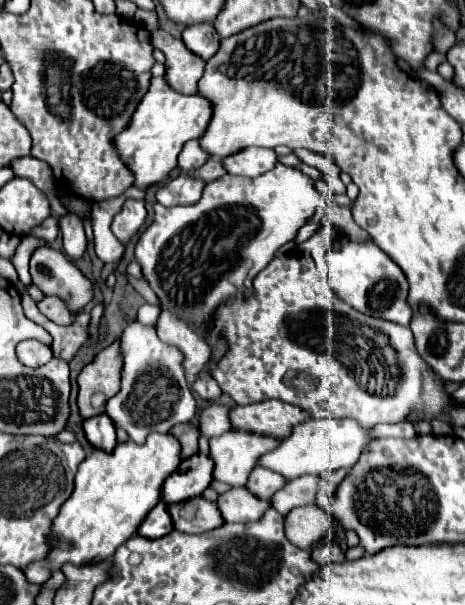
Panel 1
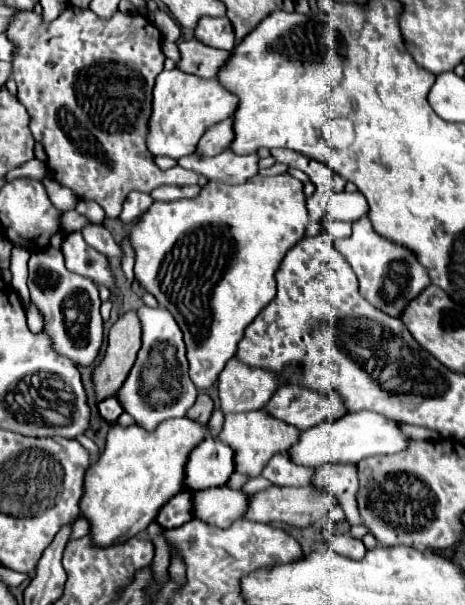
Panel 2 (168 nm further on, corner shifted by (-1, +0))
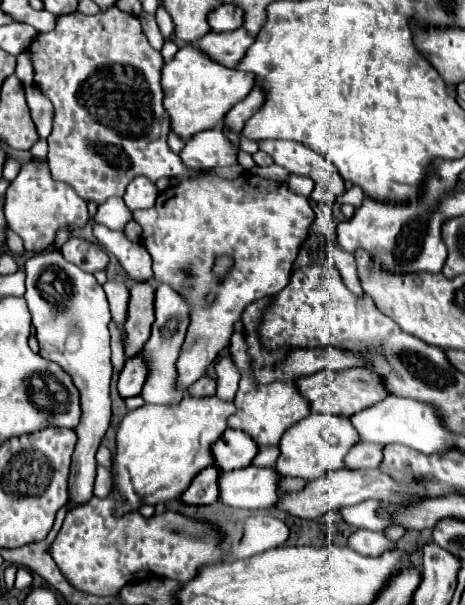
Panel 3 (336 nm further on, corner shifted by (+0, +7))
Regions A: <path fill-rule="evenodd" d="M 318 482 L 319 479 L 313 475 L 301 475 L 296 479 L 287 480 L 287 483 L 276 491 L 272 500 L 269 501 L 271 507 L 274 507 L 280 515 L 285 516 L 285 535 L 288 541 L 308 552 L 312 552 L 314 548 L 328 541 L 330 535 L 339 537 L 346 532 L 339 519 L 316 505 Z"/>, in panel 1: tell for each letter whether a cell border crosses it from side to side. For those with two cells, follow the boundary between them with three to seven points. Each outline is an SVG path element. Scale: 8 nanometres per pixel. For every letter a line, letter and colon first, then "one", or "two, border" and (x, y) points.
A: two, border (314, 502), (296, 506), (285, 516)

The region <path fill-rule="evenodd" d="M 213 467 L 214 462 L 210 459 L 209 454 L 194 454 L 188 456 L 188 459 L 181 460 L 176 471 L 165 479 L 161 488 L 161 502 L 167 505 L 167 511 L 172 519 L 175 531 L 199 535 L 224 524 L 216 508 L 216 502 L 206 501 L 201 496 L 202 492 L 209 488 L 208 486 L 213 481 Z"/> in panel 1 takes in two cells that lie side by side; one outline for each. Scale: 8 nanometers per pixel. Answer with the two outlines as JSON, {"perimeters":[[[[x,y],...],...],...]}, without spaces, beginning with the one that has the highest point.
{"perimeters":[[[[194,454],[181,460],[163,483],[161,502],[168,506],[201,496],[213,481],[213,467],[209,454]]],[[[202,496],[168,505],[167,511],[174,530],[184,534],[199,535],[224,524],[216,502],[206,501]]]]}

